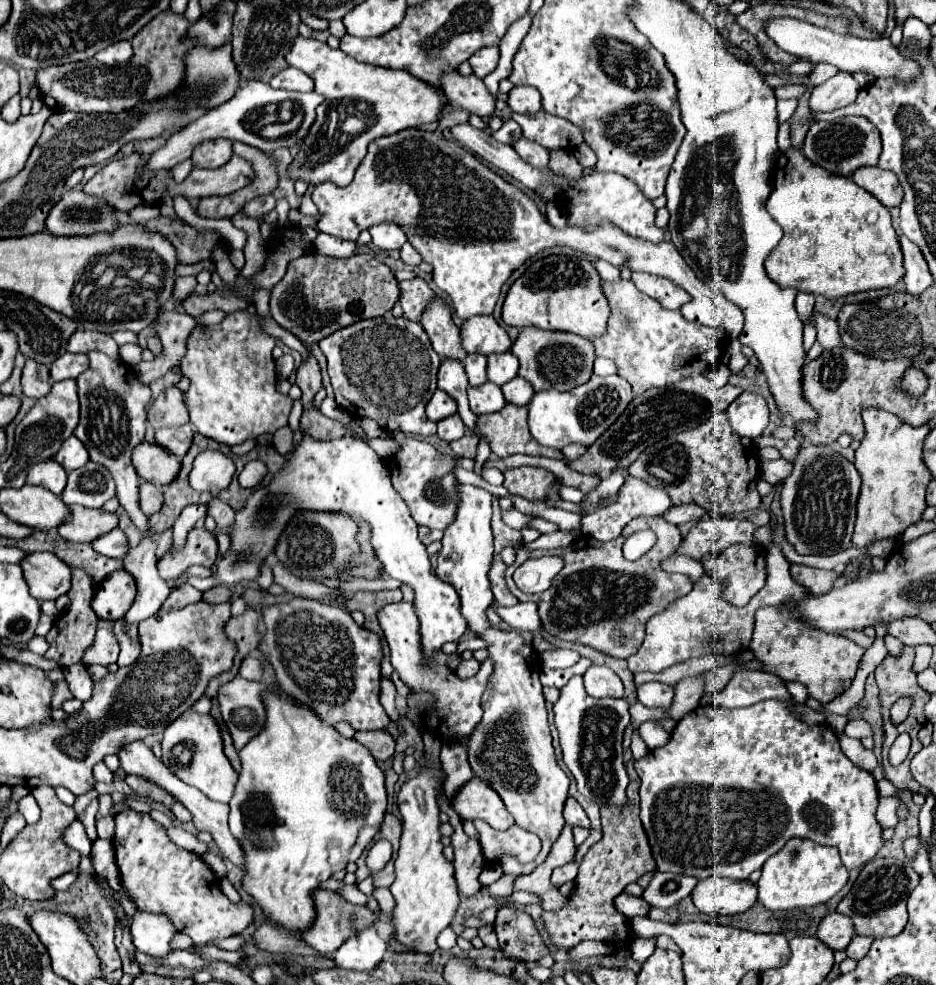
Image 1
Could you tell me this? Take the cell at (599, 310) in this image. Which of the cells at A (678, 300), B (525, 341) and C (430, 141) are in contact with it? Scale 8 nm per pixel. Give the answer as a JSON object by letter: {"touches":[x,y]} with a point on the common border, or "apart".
{"A":"apart","B":{"touches":[558,330]},"C":{"touches":[584,256]}}

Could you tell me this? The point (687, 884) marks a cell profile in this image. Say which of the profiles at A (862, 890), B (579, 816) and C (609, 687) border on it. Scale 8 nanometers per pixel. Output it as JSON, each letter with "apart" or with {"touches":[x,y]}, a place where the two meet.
{"A":"apart","B":"apart","C":"apart"}

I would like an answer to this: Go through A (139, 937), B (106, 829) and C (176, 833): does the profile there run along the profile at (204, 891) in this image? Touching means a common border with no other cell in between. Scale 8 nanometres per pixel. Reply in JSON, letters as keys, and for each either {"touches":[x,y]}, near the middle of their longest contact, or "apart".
{"A":{"touches":[159,913]},"B":{"touches":[114,828]},"C":{"touches":[178,845]}}

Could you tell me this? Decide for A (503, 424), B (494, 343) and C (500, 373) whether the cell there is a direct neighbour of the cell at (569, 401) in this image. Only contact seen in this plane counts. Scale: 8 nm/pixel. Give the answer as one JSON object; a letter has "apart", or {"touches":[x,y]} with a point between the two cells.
{"A":{"touches":[535,439]},"B":"apart","C":"apart"}

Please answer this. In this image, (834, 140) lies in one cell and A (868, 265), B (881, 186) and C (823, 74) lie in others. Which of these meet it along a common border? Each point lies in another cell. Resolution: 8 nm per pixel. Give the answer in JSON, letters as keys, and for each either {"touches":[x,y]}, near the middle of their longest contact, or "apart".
{"A":{"touches":[823,167]},"B":{"touches":[862,167]},"C":"apart"}

